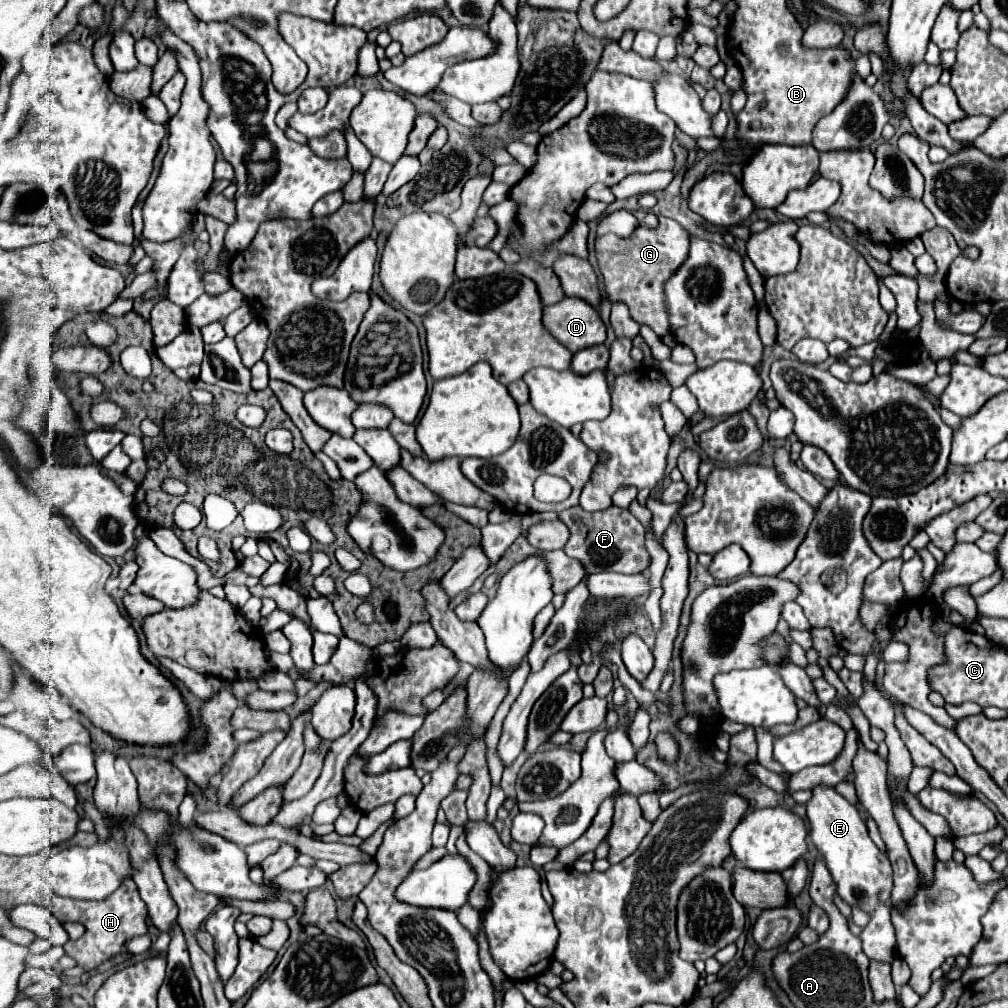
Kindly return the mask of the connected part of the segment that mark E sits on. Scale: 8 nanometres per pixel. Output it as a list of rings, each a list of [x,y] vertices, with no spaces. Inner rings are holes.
[[[817,786],[813,790],[813,798],[807,802],[807,818],[811,822],[811,838],[835,878],[837,894],[849,906],[857,906],[871,918],[877,912],[881,896],[885,894],[885,898],[891,898],[893,868],[887,854],[873,844],[857,810],[837,794],[835,788]]]

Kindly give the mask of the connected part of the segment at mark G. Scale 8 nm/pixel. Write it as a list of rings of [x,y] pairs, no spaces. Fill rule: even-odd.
[[[665,216],[659,218],[659,226],[655,230],[649,230],[643,224],[639,224],[635,234],[627,240],[617,238],[615,234],[607,234],[597,238],[595,242],[595,252],[607,286],[607,296],[613,302],[625,302],[629,306],[631,318],[639,324],[649,324],[659,338],[663,338],[669,332],[663,284],[667,284],[667,278],[671,278],[671,274],[679,270],[679,264],[687,260],[687,250],[687,230],[679,222]]]

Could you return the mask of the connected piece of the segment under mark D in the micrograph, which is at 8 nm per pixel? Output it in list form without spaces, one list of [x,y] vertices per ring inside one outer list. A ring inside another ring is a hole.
[[[563,298],[557,304],[543,306],[543,326],[547,328],[549,334],[553,334],[555,340],[559,340],[573,354],[579,352],[579,350],[583,350],[583,348],[603,344],[605,336],[607,336],[607,330],[605,330],[605,324],[601,320],[599,312],[595,308],[591,308],[581,298]]]

